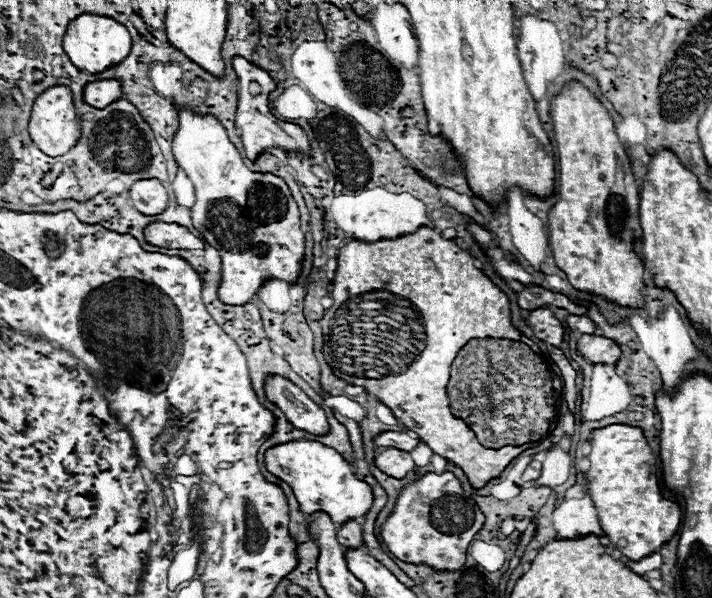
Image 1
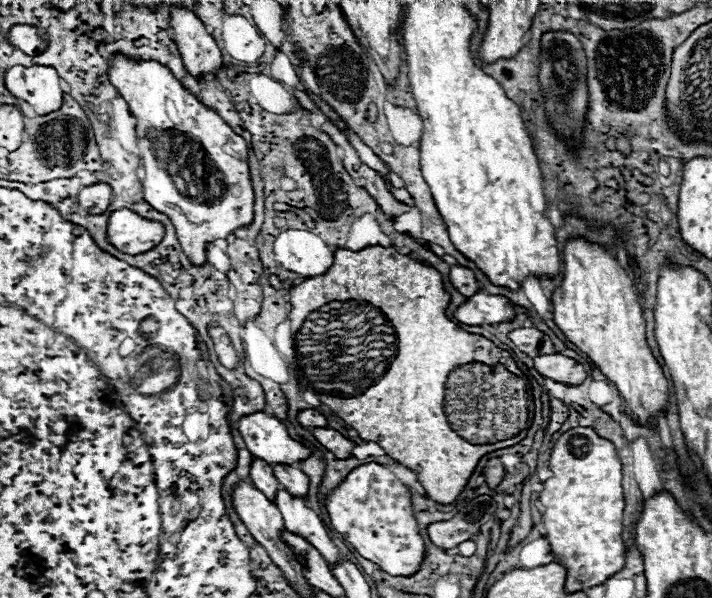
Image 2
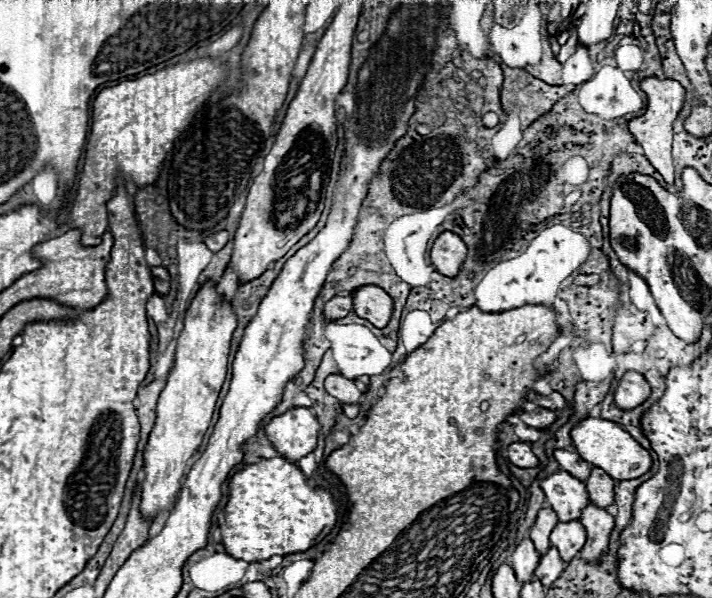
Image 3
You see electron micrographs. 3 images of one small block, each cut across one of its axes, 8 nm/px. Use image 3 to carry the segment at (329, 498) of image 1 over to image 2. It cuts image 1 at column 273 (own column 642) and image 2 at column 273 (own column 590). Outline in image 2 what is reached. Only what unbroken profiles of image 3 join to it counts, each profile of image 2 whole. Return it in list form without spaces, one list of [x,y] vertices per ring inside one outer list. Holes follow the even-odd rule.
[[[254,412],[240,418],[238,432],[242,434],[246,448],[266,464],[296,466],[312,454],[312,448],[290,438],[286,426],[266,412]]]

